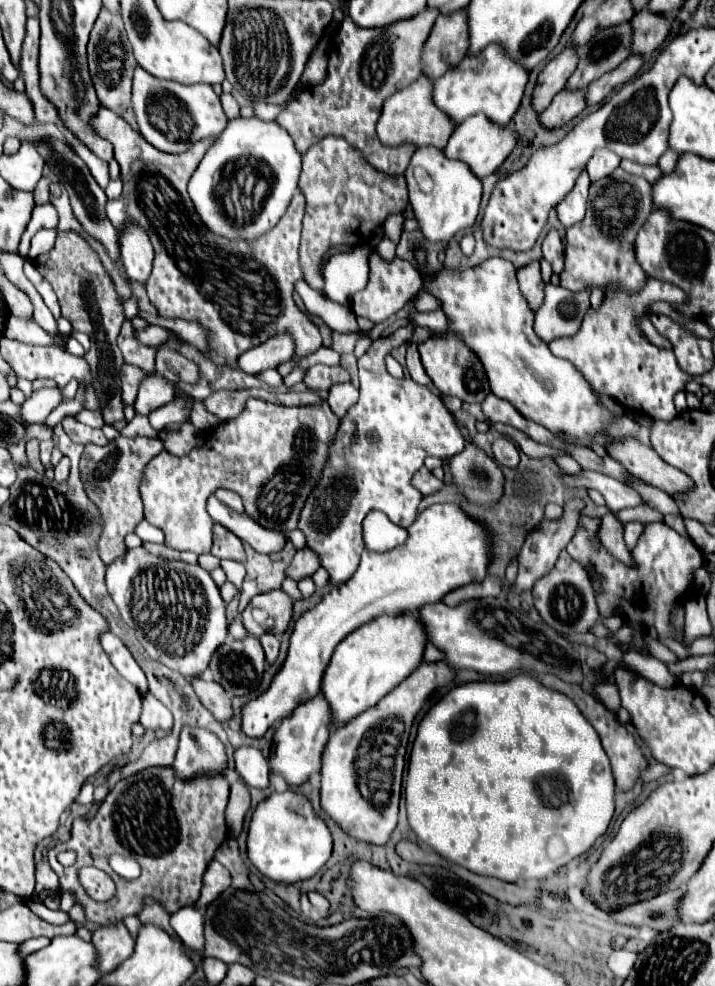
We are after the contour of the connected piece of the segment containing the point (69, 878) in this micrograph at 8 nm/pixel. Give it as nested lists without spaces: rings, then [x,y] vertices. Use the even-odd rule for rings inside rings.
[[[171,766],[145,768],[133,776],[119,780],[109,790],[105,802],[99,806],[93,820],[87,822],[83,818],[75,818],[71,838],[67,842],[59,842],[51,848],[49,864],[61,880],[61,890],[73,890],[77,896],[77,902],[85,904],[87,920],[91,920],[91,922],[107,926],[107,924],[117,924],[125,916],[131,916],[131,914],[137,916],[143,910],[143,904],[147,898],[153,898],[169,914],[173,914],[179,908],[193,906],[197,902],[203,872],[209,866],[209,862],[213,860],[215,850],[227,838],[227,826],[225,826],[225,818],[223,818],[227,798],[229,798],[227,776],[195,776],[195,780],[175,780],[175,772],[171,772]],[[61,850],[75,850],[77,852],[75,866],[65,868],[57,862],[57,854]],[[111,854],[133,856],[141,866],[141,876],[135,880],[125,880],[119,874],[115,874],[109,866]],[[85,866],[95,866],[95,868],[109,872],[109,876],[117,884],[115,898],[111,898],[109,902],[97,902],[97,900],[91,900],[91,896],[87,896],[87,892],[83,892],[83,886],[79,884],[79,868],[85,868]]]

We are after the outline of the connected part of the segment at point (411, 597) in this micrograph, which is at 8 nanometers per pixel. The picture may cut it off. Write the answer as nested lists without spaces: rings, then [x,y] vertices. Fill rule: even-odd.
[[[433,504],[427,510],[423,510],[417,516],[417,520],[409,526],[407,544],[403,544],[401,548],[395,548],[393,552],[385,552],[385,554],[375,554],[375,552],[365,550],[355,574],[347,582],[333,586],[329,590],[329,594],[325,594],[317,606],[313,606],[311,610],[307,610],[299,616],[293,632],[291,632],[287,658],[285,658],[283,666],[279,668],[279,672],[273,676],[271,686],[261,696],[257,696],[255,700],[249,700],[241,706],[241,730],[249,738],[261,738],[275,722],[291,716],[293,708],[315,698],[319,694],[321,678],[323,678],[323,672],[329,664],[329,658],[331,658],[335,646],[347,634],[357,630],[359,626],[367,624],[383,614],[399,616],[407,610],[419,608],[421,604],[437,602],[453,588],[483,580],[487,574],[487,564],[489,564],[489,548],[487,546],[489,546],[489,542],[487,542],[487,534],[483,532],[483,528],[479,528],[477,522],[473,522],[469,516],[465,516],[457,504]]]

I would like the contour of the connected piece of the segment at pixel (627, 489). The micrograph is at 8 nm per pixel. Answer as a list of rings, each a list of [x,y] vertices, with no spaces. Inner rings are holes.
[[[583,472],[583,474],[575,474],[575,476],[565,476],[563,478],[567,486],[571,488],[593,488],[599,490],[607,502],[607,508],[611,512],[619,512],[623,508],[635,508],[645,504],[645,500],[627,484],[609,478],[605,474],[599,472]]]

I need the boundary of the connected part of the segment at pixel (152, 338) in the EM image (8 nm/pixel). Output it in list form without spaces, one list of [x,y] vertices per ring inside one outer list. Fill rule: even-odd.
[[[147,326],[143,332],[135,332],[135,338],[139,342],[145,342],[145,344],[151,344],[151,346],[159,346],[159,344],[165,344],[169,340],[177,340],[179,336],[163,326]]]

